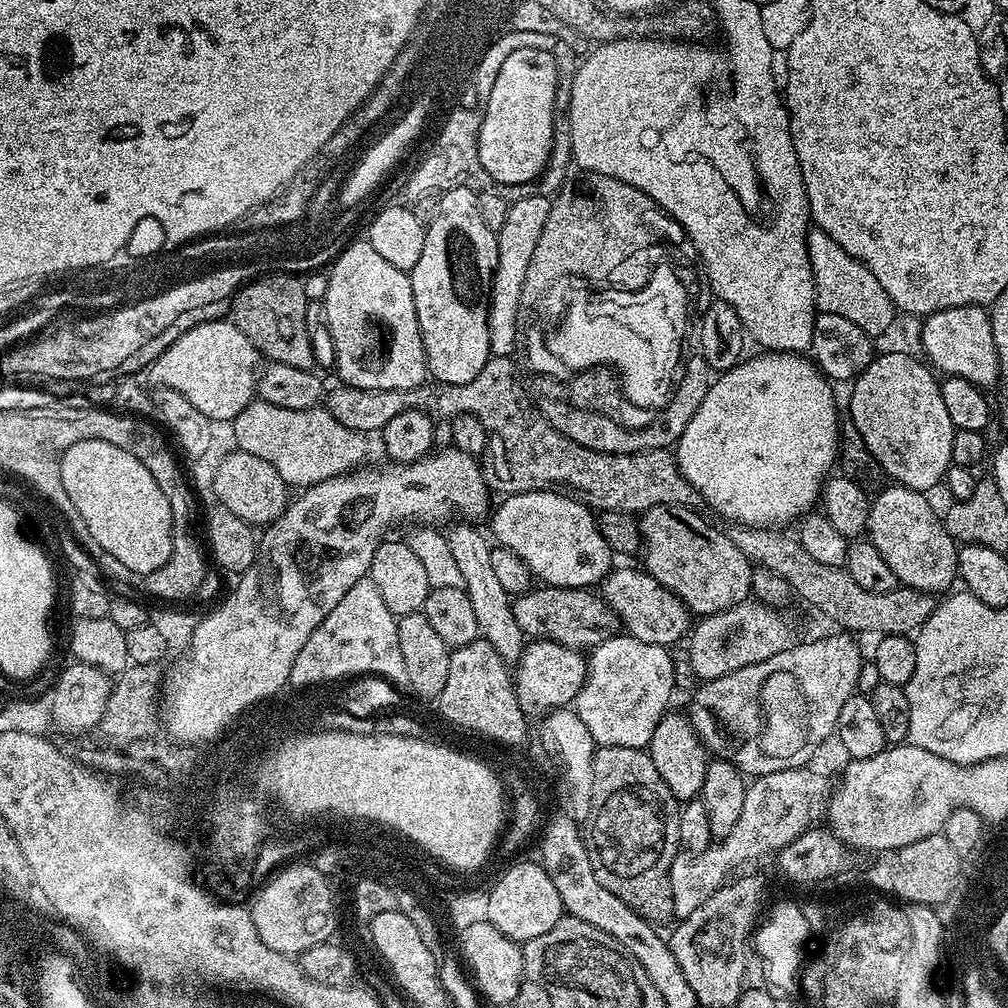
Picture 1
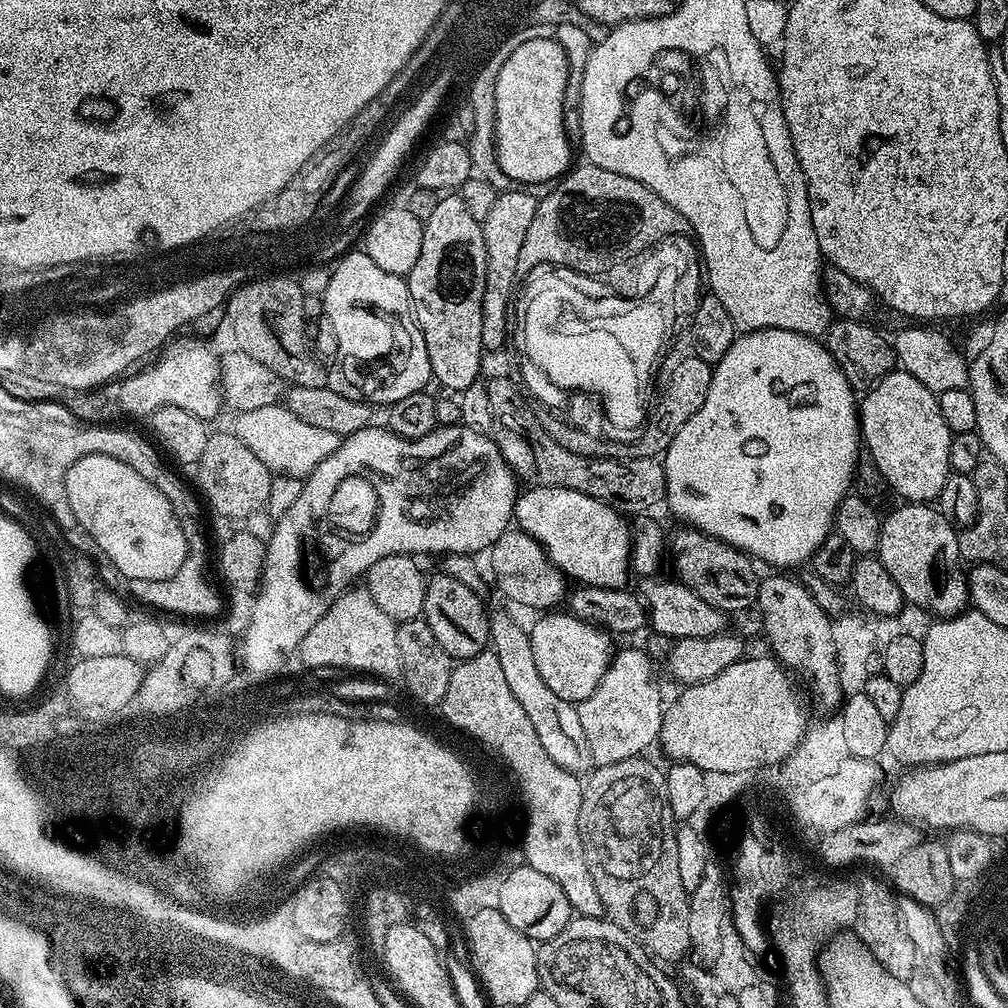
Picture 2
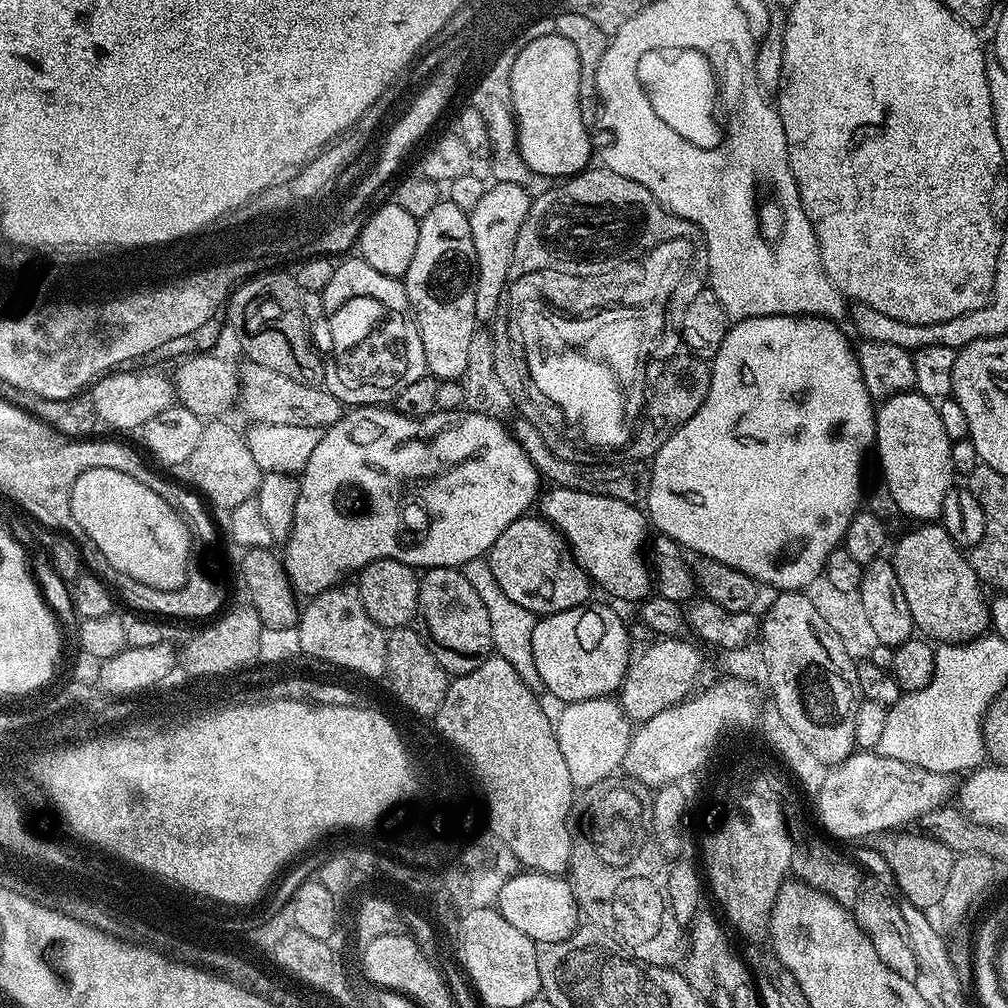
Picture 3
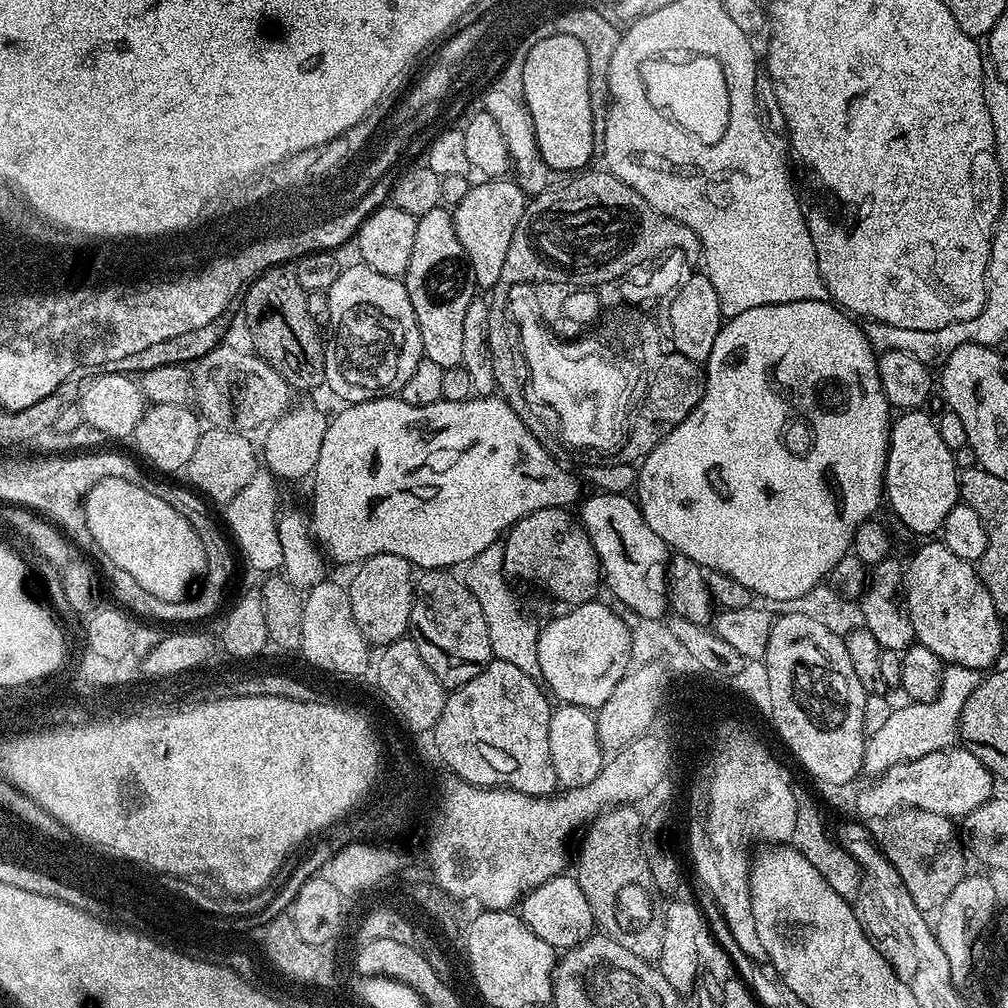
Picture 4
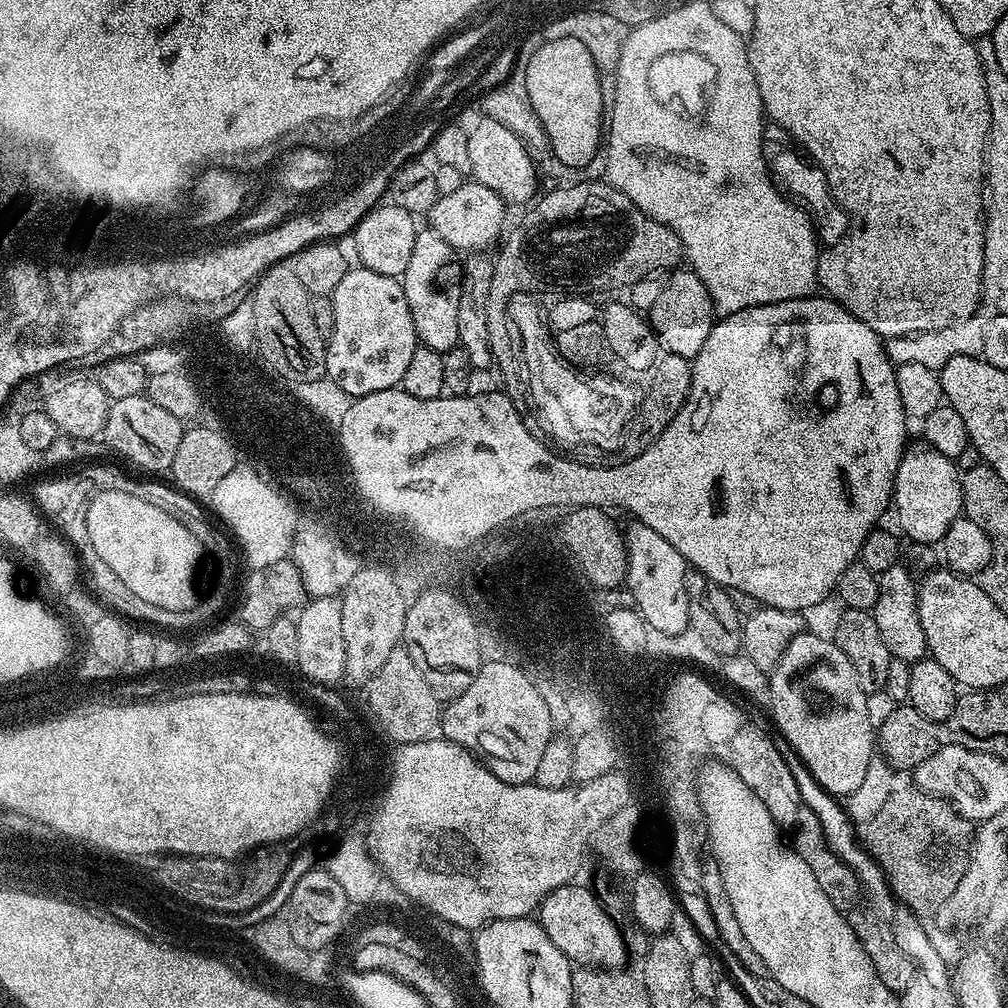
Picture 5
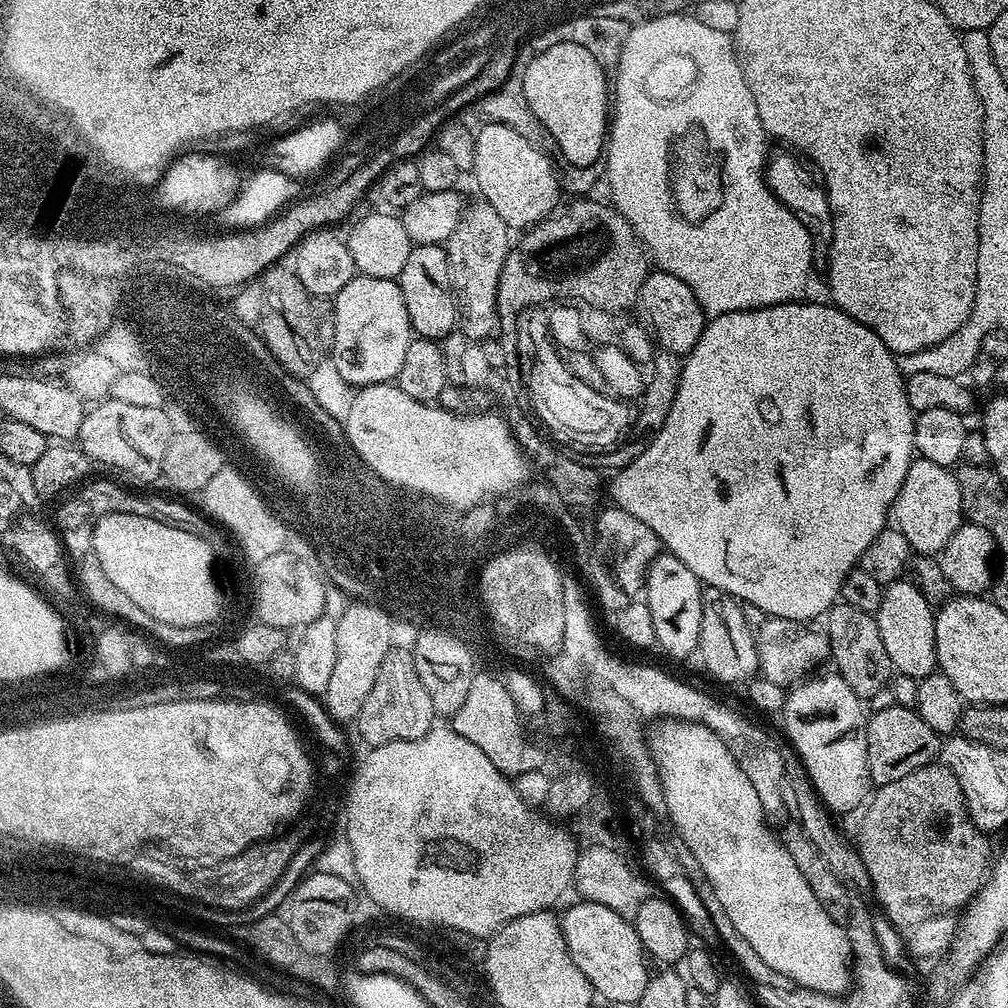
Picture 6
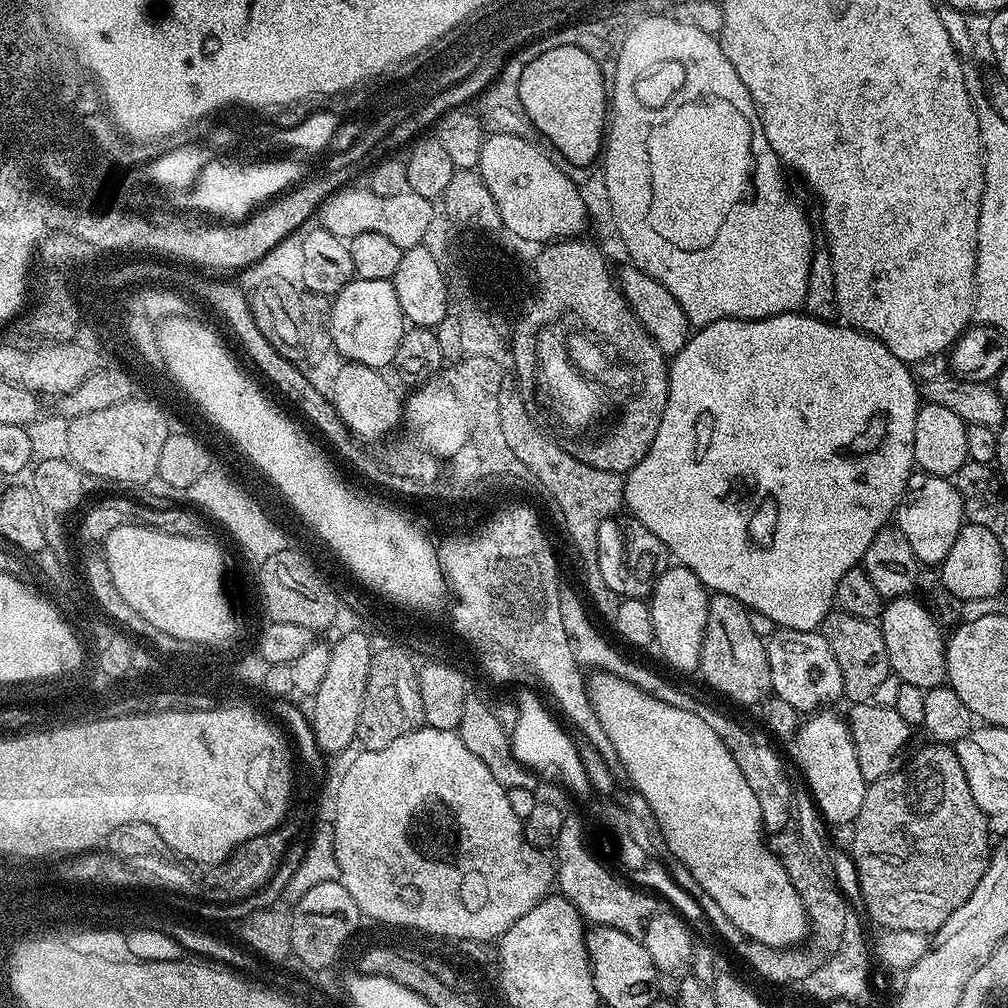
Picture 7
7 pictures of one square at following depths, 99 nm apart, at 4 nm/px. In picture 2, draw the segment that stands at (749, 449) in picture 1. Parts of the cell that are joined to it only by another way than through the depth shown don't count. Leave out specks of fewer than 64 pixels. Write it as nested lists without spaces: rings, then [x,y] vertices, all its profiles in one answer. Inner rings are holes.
[[[763,328],[757,332],[746,332],[737,335],[736,341],[730,346],[730,350],[726,350],[726,354],[722,354],[722,358],[715,364],[712,369],[712,377],[710,378],[710,386],[706,393],[705,402],[702,403],[701,409],[674,436],[674,440],[670,442],[670,446],[662,455],[662,463],[664,465],[664,494],[666,497],[666,505],[680,520],[685,520],[685,525],[691,526],[697,532],[705,532],[707,536],[713,536],[719,540],[725,540],[730,546],[734,546],[739,552],[747,552],[749,556],[757,561],[765,560],[768,564],[773,564],[776,570],[792,570],[788,568],[796,568],[799,564],[807,565],[811,561],[812,556],[822,546],[822,542],[828,536],[833,535],[834,525],[836,522],[836,511],[838,506],[849,495],[852,488],[852,475],[856,472],[856,458],[862,452],[862,437],[860,434],[860,417],[858,415],[858,396],[854,391],[852,383],[846,378],[846,374],[838,366],[838,362],[834,362],[834,358],[828,352],[827,343],[821,342],[817,337],[807,336],[806,334],[798,334],[794,330],[778,330],[777,328]]]

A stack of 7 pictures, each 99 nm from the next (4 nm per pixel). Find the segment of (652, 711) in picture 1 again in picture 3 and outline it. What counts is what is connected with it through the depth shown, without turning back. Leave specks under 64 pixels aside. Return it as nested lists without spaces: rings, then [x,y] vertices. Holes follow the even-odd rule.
[[[600,696],[596,700],[574,700],[563,705],[560,717],[555,717],[554,727],[558,746],[562,746],[562,755],[566,758],[566,766],[570,769],[570,778],[577,789],[583,790],[602,782],[607,776],[617,775],[621,771],[626,750],[632,741],[633,721],[628,719],[624,709],[615,699]]]

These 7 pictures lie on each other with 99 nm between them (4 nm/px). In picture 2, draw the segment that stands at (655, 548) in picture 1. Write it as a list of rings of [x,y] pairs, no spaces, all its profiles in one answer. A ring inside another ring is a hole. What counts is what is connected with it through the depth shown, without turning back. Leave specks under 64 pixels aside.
[[[684,530],[676,537],[671,537],[670,552],[676,555],[676,572],[679,583],[686,585],[702,602],[710,602],[719,612],[733,614],[743,608],[752,608],[760,589],[761,577],[756,576],[757,565],[747,552],[739,552],[725,540],[707,536],[705,532]]]

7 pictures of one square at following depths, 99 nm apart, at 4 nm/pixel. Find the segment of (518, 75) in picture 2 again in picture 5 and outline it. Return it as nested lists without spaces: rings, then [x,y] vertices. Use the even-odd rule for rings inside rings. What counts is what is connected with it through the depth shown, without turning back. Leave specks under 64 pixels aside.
[[[557,38],[534,50],[530,66],[526,66],[526,94],[530,94],[530,106],[538,114],[538,122],[544,127],[546,144],[552,147],[556,160],[568,168],[584,168],[602,148],[602,125],[606,120],[606,97],[600,86],[598,70],[590,50],[578,42],[578,38]]]

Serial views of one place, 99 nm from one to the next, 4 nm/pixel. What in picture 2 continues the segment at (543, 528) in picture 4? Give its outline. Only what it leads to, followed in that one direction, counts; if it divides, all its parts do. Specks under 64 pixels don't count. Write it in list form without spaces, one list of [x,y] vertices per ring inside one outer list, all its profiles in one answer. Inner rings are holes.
[[[505,530],[498,538],[498,542],[492,544],[490,549],[491,556],[492,576],[496,579],[496,584],[500,587],[500,592],[506,599],[513,600],[514,603],[521,604],[524,608],[544,608],[540,610],[555,609],[559,605],[556,603],[560,599],[560,603],[565,599],[566,588],[564,592],[564,584],[566,585],[566,577],[564,573],[548,557],[548,552],[544,549],[544,545],[538,543],[533,536],[528,536],[519,530]]]

